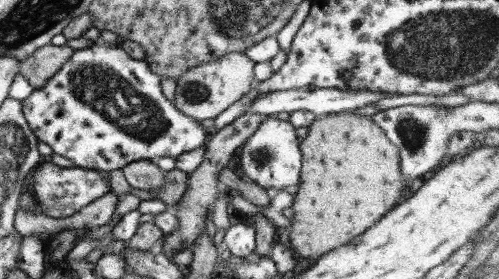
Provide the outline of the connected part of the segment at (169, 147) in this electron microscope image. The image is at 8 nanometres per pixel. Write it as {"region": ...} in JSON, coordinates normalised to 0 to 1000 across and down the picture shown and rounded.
{"region":[[[196,147],[180,168],[150,176],[82,315],[66,315],[42,355],[44,398],[70,495],[94,516],[110,552],[142,573],[150,599],[216,620],[275,573],[313,573],[319,559],[351,570],[411,516],[417,487],[391,427],[359,401],[331,351],[319,283],[289,215],[265,211],[238,161]]]}

